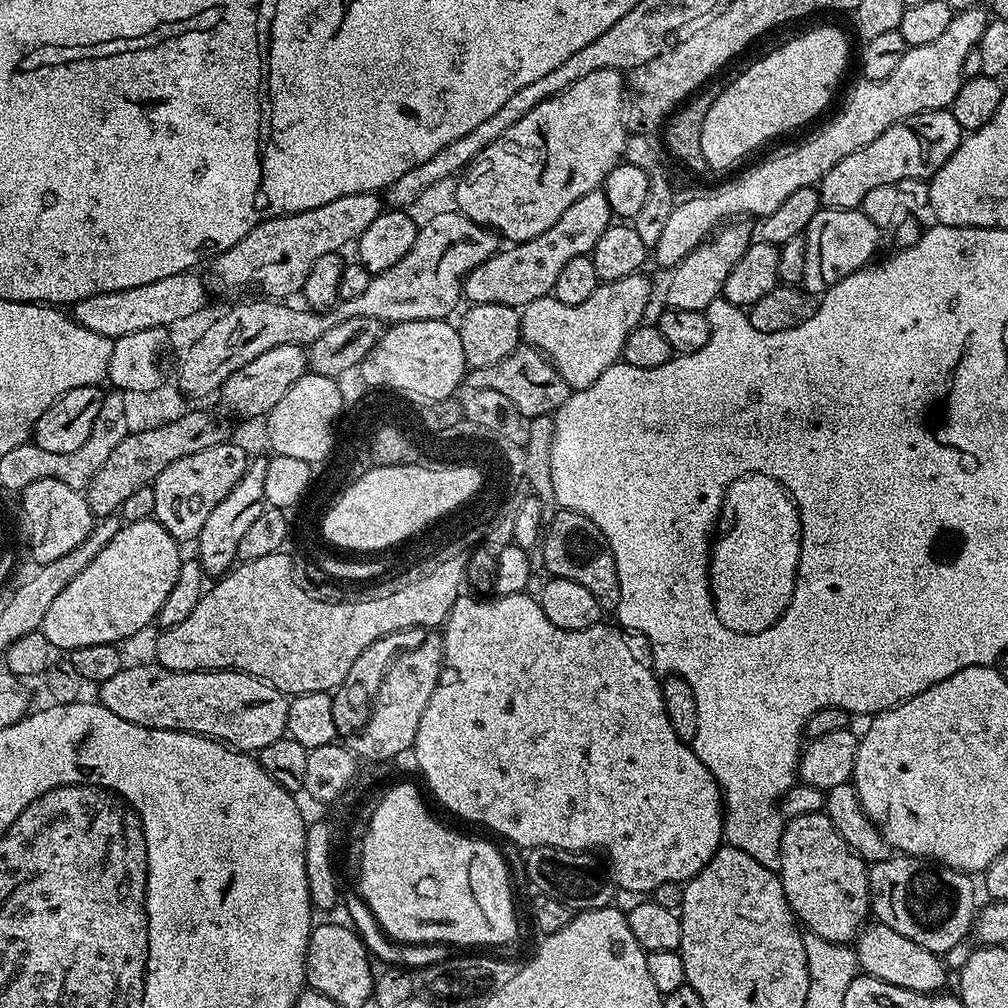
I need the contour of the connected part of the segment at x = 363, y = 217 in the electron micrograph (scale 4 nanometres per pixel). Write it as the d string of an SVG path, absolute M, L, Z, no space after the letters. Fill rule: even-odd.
M363 192L362 194L346 194L346 198L338 198L335 202L326 202L326 206L318 206L314 210L306 210L289 216L275 216L272 220L264 220L246 238L242 238L230 250L221 252L215 257L214 265L228 280L264 280L264 288L269 297L288 298L291 292L299 293L306 282L307 274L314 262L322 254L331 252L339 253L344 247L359 240L362 230L374 222L382 211L382 200L375 192Z

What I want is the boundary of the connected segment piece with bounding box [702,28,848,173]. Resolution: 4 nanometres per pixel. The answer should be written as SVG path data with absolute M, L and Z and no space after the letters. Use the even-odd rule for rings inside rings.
M812 28L766 53L732 81L729 79L702 122L702 155L709 169L724 172L767 140L803 124L811 125L831 102L847 64L847 38L836 28Z

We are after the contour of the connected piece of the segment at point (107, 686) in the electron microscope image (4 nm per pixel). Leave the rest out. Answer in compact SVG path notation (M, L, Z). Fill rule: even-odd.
M161 664L134 665L123 667L99 684L99 703L106 710L147 728L178 730L179 732L197 732L200 736L209 736L212 740L222 740L225 744L239 748L242 752L259 754L270 742L279 740L288 730L289 697L279 692L272 684L251 676L248 672L235 670L201 670L199 672L179 672L163 668Z

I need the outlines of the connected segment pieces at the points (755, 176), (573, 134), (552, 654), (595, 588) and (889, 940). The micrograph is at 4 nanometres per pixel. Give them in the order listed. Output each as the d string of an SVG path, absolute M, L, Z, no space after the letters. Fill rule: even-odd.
M977 6L957 11L953 15L949 28L939 36L938 42L929 42L926 46L909 48L907 54L902 58L902 62L898 62L898 70L894 70L894 74L890 74L886 79L857 79L858 82L849 90L844 105L825 124L817 123L811 129L811 131L813 130L812 136L806 137L801 144L784 144L781 148L774 149L765 160L758 161L753 168L746 169L741 176L726 181L721 188L710 189L708 196L692 196L685 204L677 203L670 218L667 219L661 238L658 239L654 249L654 260L656 256L656 260L660 264L668 264L667 266L680 264L686 258L686 254L690 254L698 245L703 244L725 222L743 217L740 216L743 212L748 216L756 216L755 218L769 216L774 214L774 210L778 210L778 206L782 206L782 202L786 202L786 198L790 198L790 194L794 194L794 190L819 185L820 179L830 170L834 170L834 166L838 166L838 162L842 162L842 158L847 158L849 154L854 154L854 150L862 150L862 146L874 142L874 138L878 138L878 134L890 130L890 126L894 126L894 122L902 122L914 114L939 112L947 109L954 102L954 94L958 94L960 85L965 81L962 74L962 62L966 62L966 54L970 54L970 50L974 50L980 43L982 30L986 30L988 25L989 13L987 11L984 13L982 8Z
M594 70L586 74L586 78L574 82L565 92L534 106L526 118L518 118L518 122L514 122L514 126L510 126L498 142L490 142L490 146L486 146L486 150L482 150L482 154L478 154L478 158L464 169L455 181L455 207L463 216L492 229L505 241L521 244L530 238L538 238L538 234L550 230L550 226L554 226L554 222L558 222L558 218L562 218L562 214L566 214L578 198L597 191L608 171L621 163L626 152L625 99L626 80L621 73Z
M527 591L518 594L510 594L502 598L500 604L472 604L472 600L456 600L454 606L450 610L448 619L442 625L442 639L444 641L444 666L440 669L440 677L434 686L434 694L430 694L430 702L426 702L426 710L422 714L422 722L418 722L418 734L416 735L416 743L414 745L414 753L416 752L416 764L420 767L420 772L424 775L424 780L428 783L428 788L453 812L456 816L461 816L464 820L473 820L476 824L485 824L488 828L493 828L500 836L505 836L505 841L511 842L521 849L537 848L538 846L554 846L562 850L570 850L571 852L587 853L588 848L604 847L606 855L612 859L610 863L610 875L613 884L617 889L628 892L644 892L640 894L652 894L655 888L660 888L663 884L683 885L685 882L693 880L694 877L710 862L710 858L714 858L714 854L722 847L722 841L725 839L724 834L724 797L718 786L718 782L714 778L714 774L710 774L710 770L698 758L695 748L684 744L678 738L678 734L674 730L674 726L670 726L670 718L666 714L666 706L664 705L664 689L661 681L658 679L657 673L654 671L651 663L647 659L639 660L636 652L632 649L632 644L627 640L625 629L619 626L611 628L607 622L601 622L590 626L586 630L562 630L558 626L554 626L554 622L550 622L550 618L546 618L546 614L542 610L539 599L535 595L528 596Z
M561 507L554 518L547 521L542 532L542 549L544 548L544 568L549 577L570 578L570 582L578 582L578 586L586 586L590 594L600 603L605 613L615 613L620 597L618 582L618 566L614 562L614 554L610 550L610 542L594 526L586 514L574 508Z
M872 922L861 927L854 947L860 971L865 976L873 976L882 982L890 982L894 986L902 986L915 992L936 994L943 989L940 988L944 984L944 964L940 961L943 959L937 953L918 946L918 942L902 938L902 934L898 934L898 930L890 930L890 926Z

